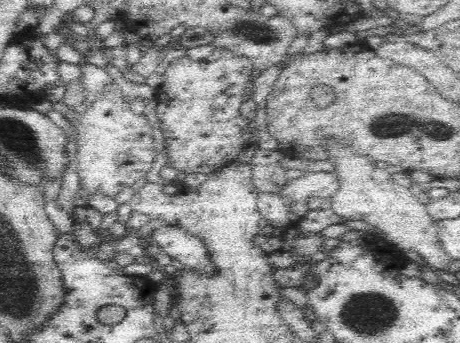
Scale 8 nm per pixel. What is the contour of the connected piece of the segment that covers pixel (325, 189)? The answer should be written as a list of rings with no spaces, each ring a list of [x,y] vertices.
[[[335,171],[309,172],[305,176],[287,180],[285,185],[277,191],[283,204],[287,206],[287,214],[291,224],[297,224],[297,203],[307,203],[308,199],[332,199],[338,190],[338,179]]]

